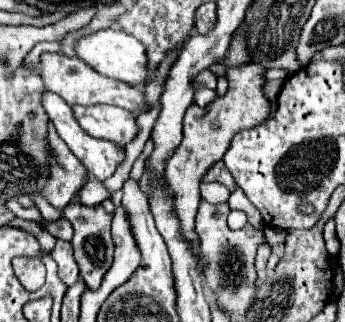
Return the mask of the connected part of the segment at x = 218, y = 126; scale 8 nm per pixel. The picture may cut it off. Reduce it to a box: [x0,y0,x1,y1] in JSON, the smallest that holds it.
[165,64,269,254]

